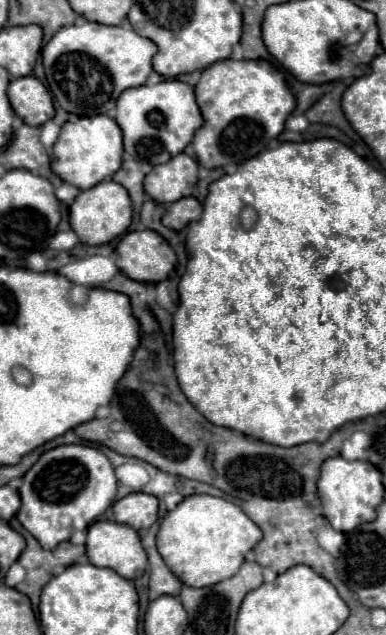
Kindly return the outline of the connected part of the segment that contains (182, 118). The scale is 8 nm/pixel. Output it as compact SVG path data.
M165 79L157 85L141 85L121 93L117 99L117 125L123 131L125 151L137 161L149 161L159 165L169 161L169 157L181 153L185 145L191 143L195 131L201 127L203 119L195 103L193 89L177 79Z

